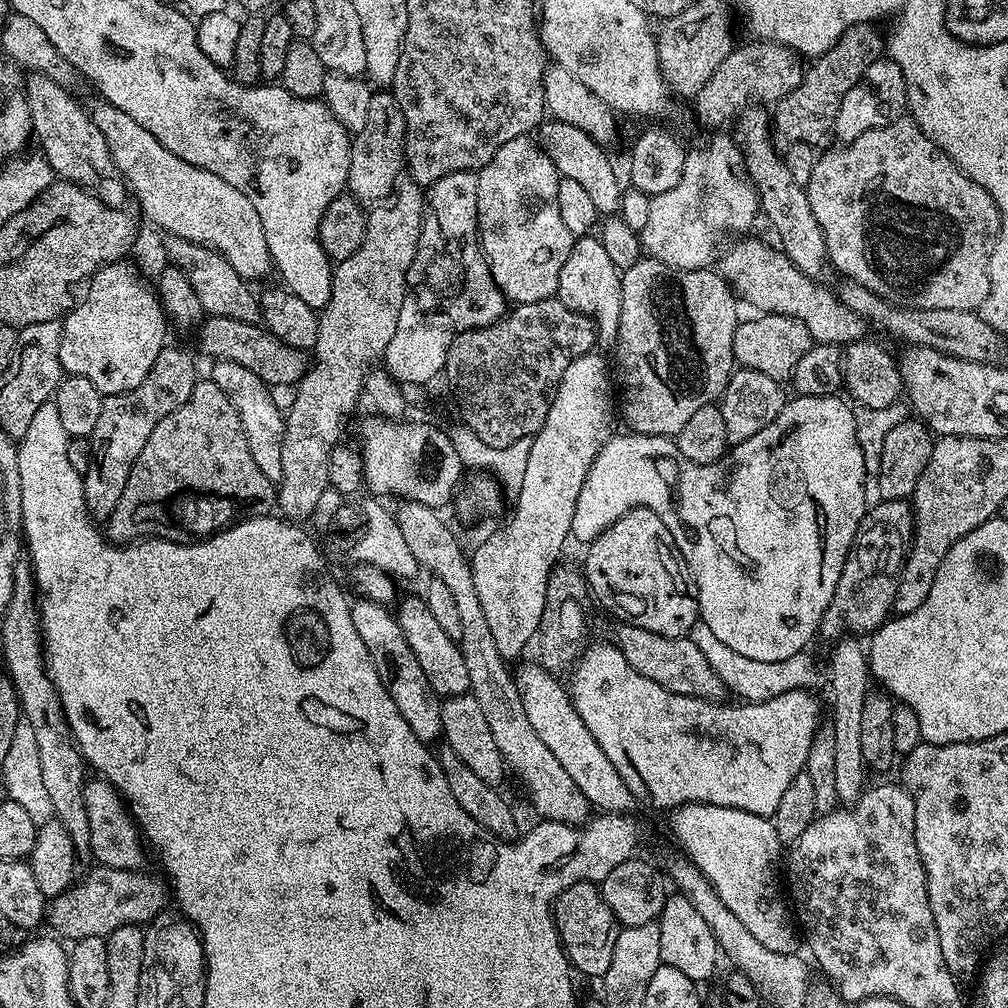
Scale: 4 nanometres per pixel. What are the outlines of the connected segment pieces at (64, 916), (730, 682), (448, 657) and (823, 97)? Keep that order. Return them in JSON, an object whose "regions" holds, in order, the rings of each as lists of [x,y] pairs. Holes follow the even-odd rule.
{"regions":[[[[103,866],[93,869],[84,881],[81,879],[73,883],[67,892],[55,897],[46,908],[47,923],[49,920],[53,930],[61,932],[56,933],[61,937],[69,936],[69,941],[75,942],[91,936],[106,938],[111,932],[118,930],[118,926],[127,924],[147,925],[160,915],[167,905],[164,903],[170,900],[169,885],[156,876],[147,876],[144,870],[114,870]]],[[[698,622],[692,627],[690,639],[694,642],[694,646],[698,646],[698,650],[702,650],[702,654],[706,656],[706,662],[710,662],[714,674],[718,674],[718,678],[722,678],[725,689],[731,695],[732,692],[736,695],[733,697],[744,702],[778,698],[778,694],[786,694],[795,688],[807,689],[812,686],[808,684],[814,683],[816,680],[816,664],[808,657],[807,651],[794,654],[790,658],[782,658],[782,662],[754,662],[754,658],[742,658],[742,654],[734,654],[734,650],[730,650],[730,646],[722,646],[721,640],[714,638],[710,626],[706,626],[702,622]]],[[[423,595],[408,596],[401,599],[400,612],[395,613],[396,620],[402,626],[402,634],[406,642],[410,642],[410,650],[414,650],[414,658],[418,658],[418,666],[426,673],[426,682],[441,698],[463,696],[470,689],[470,670],[466,670],[466,658],[462,658],[459,643],[438,626],[434,614],[430,614],[430,606]]],[[[875,23],[855,24],[844,29],[842,38],[830,46],[821,56],[815,57],[807,65],[802,82],[776,101],[770,123],[775,135],[788,144],[815,145],[824,135],[836,127],[836,115],[842,106],[842,98],[864,79],[866,70],[886,52],[886,40]],[[776,111],[776,112],[775,112]]]]}

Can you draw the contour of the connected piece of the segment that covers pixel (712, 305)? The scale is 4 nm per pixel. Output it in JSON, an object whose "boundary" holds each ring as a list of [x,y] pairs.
{"boundary":[[[642,258],[634,262],[634,266],[623,269],[620,297],[622,310],[614,345],[614,380],[618,385],[619,415],[620,412],[624,415],[633,433],[675,437],[697,410],[719,401],[733,374],[737,297],[719,271],[708,268],[678,270],[651,258]]]}

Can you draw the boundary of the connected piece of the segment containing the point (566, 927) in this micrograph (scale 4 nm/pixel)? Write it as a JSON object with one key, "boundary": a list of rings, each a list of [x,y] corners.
{"boundary":[[[583,880],[562,890],[562,894],[554,900],[554,919],[558,940],[568,956],[569,965],[579,975],[581,972],[584,976],[603,978],[606,970],[610,970],[610,962],[614,958],[614,942],[621,929],[610,906],[606,906],[599,887],[595,883]]]}

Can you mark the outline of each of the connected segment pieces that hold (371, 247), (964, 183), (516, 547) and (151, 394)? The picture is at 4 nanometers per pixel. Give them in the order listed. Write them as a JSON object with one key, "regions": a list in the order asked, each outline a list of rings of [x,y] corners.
{"regions":[[[[404,178],[397,183],[392,195],[381,204],[375,205],[367,213],[366,234],[362,246],[350,254],[350,258],[339,261],[332,274],[332,289],[328,305],[319,313],[318,342],[314,349],[314,359],[300,383],[295,385],[296,397],[292,409],[287,409],[284,421],[284,441],[282,442],[282,478],[276,489],[278,512],[289,522],[304,522],[308,515],[320,504],[324,491],[329,491],[328,467],[330,454],[341,443],[344,419],[353,411],[364,391],[364,379],[370,369],[385,355],[387,346],[399,328],[399,314],[402,313],[408,295],[408,272],[413,271],[412,263],[420,241],[420,227],[424,224],[424,202],[426,192],[421,185]]],[[[908,118],[895,120],[892,124],[868,130],[862,138],[847,141],[840,148],[832,148],[821,155],[814,166],[814,174],[806,186],[810,210],[818,218],[818,226],[826,238],[826,248],[831,265],[837,268],[841,277],[866,286],[874,294],[901,308],[921,308],[922,310],[962,310],[976,312],[983,309],[984,299],[990,294],[990,258],[996,248],[996,237],[1000,234],[1000,211],[994,198],[978,182],[971,180],[951,158],[915,122]]],[[[599,351],[587,352],[584,356],[574,358],[570,366],[566,366],[566,374],[562,374],[562,382],[556,387],[556,393],[550,406],[550,414],[546,414],[546,422],[542,430],[538,430],[536,435],[531,437],[530,458],[526,458],[526,474],[522,478],[522,490],[514,497],[516,509],[512,512],[512,521],[501,526],[497,532],[492,532],[476,548],[476,553],[471,553],[470,563],[472,566],[472,577],[474,578],[474,590],[478,590],[478,602],[482,602],[482,611],[486,613],[486,623],[490,625],[490,638],[494,638],[494,646],[498,648],[504,658],[516,656],[528,643],[537,639],[540,623],[542,622],[542,610],[546,606],[546,586],[548,576],[561,559],[560,551],[564,548],[564,543],[569,543],[572,535],[572,523],[574,522],[574,506],[578,506],[578,494],[582,494],[582,482],[586,482],[586,474],[590,474],[590,466],[598,458],[605,442],[612,439],[614,429],[612,429],[612,412],[614,416],[614,380],[610,375],[610,364],[599,356]]],[[[165,346],[154,358],[154,366],[150,366],[150,374],[134,386],[129,392],[119,392],[116,396],[104,396],[102,414],[98,414],[98,426],[94,426],[92,435],[92,461],[84,477],[84,497],[88,507],[88,515],[96,522],[107,522],[114,514],[114,506],[118,506],[118,498],[122,498],[122,490],[126,490],[126,478],[130,478],[130,470],[142,454],[142,446],[146,446],[146,438],[154,434],[154,426],[166,418],[194,390],[198,379],[196,364],[180,348]]]]}

